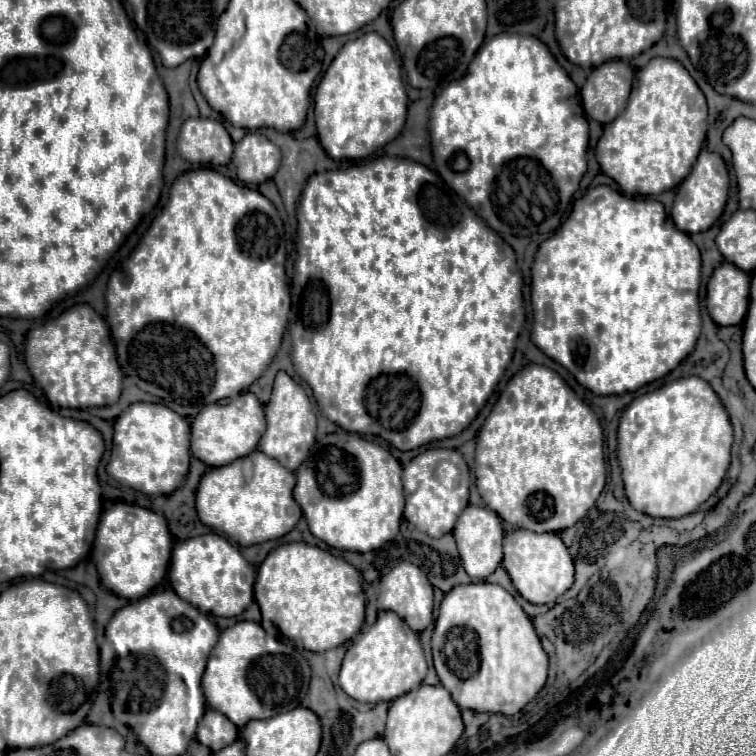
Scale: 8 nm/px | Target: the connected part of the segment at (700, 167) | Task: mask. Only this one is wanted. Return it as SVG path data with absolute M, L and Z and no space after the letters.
M703 148L701 154L697 156L697 162L693 164L691 174L677 188L677 196L671 208L671 220L679 230L687 234L705 232L721 216L727 202L727 194L729 194L729 172L723 158L717 152Z

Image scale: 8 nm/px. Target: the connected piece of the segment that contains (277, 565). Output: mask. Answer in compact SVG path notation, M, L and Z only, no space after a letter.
M305 542L275 548L258 568L255 600L262 619L269 620L283 636L311 652L325 652L351 640L365 620L365 594L359 570L347 560Z

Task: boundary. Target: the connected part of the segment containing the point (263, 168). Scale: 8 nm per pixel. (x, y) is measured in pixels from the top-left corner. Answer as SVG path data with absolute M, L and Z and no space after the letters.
M245 134L241 142L235 144L235 152L233 152L233 162L237 168L237 178L245 184L261 184L265 180L271 180L281 164L281 150L269 142L265 136L261 134Z

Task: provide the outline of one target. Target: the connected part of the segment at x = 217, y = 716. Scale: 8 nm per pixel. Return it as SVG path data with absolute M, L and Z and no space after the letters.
M209 708L197 726L197 740L217 752L237 740L237 726L221 712Z

